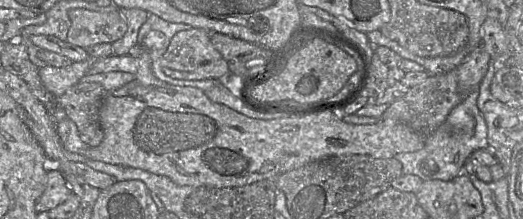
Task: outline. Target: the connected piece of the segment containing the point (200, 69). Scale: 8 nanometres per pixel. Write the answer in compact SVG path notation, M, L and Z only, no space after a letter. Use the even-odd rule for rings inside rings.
M190 28L176 33L160 61L162 71L178 80L220 79L230 74L229 67L222 55L210 41L207 30Z

